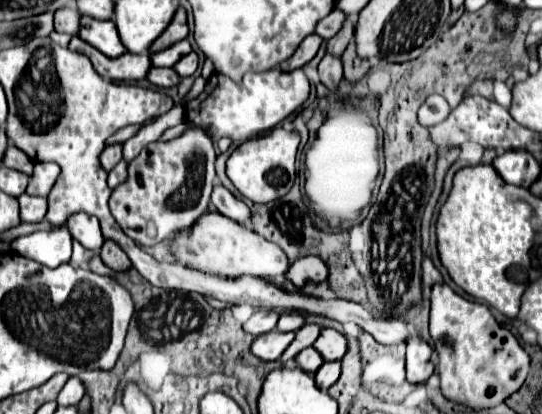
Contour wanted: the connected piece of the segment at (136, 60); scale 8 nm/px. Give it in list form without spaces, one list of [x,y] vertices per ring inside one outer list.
[[[73,37],[71,47],[75,51],[87,55],[97,73],[103,75],[103,69],[105,69],[109,73],[109,79],[113,79],[113,81],[137,81],[137,79],[145,79],[147,67],[151,67],[151,61],[149,61],[147,53],[141,53],[141,55],[123,53],[117,59],[111,59],[111,57],[105,57],[95,47],[91,47],[89,43],[81,41],[79,37]]]

